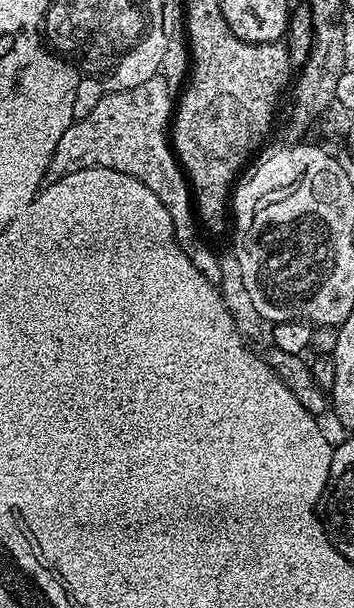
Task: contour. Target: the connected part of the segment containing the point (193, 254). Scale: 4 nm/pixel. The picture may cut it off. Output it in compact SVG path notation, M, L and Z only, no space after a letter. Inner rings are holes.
M158 75L154 79L146 79L146 87L130 87L126 91L118 91L98 99L94 111L86 115L86 119L78 119L58 139L58 153L54 159L54 173L78 169L84 165L100 163L118 167L122 174L128 174L150 187L158 199L170 211L170 219L174 223L176 242L186 251L190 263L206 275L206 279L219 282L220 261L212 254L212 249L204 245L201 226L197 215L190 204L190 188L188 178L185 176L172 147L170 146L170 122L174 115L158 113L148 115L146 107L138 107L144 99L152 101L152 83L158 83L158 99L162 105L174 105L174 89L170 87L167 76Z

